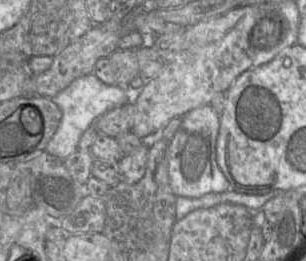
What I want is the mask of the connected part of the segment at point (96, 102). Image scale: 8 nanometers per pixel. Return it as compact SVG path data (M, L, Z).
M93 73L75 79L68 87L51 98L62 111L62 119L44 151L60 159L67 158L78 149L82 134L97 118L106 112L126 104L133 98L127 87L107 85Z

